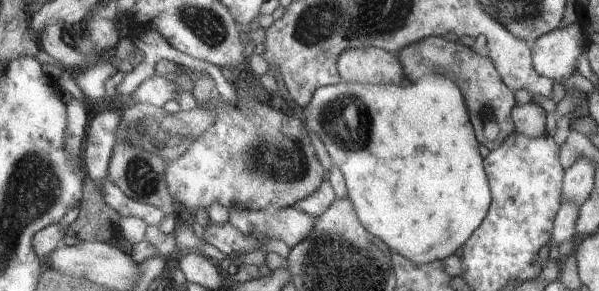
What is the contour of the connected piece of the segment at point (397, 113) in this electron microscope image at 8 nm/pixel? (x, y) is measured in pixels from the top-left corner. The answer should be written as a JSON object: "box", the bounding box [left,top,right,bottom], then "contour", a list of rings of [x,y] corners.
{"box":[301,72,493,264],"contour":[[[439,72],[421,76],[417,81],[407,83],[405,86],[393,84],[360,84],[357,82],[341,81],[338,84],[322,86],[314,93],[309,104],[301,108],[302,117],[308,124],[308,129],[322,139],[325,149],[333,165],[337,166],[346,178],[346,186],[349,191],[348,199],[354,204],[359,219],[368,231],[386,242],[393,254],[399,254],[410,258],[416,264],[430,264],[441,262],[445,257],[453,255],[469,236],[482,225],[493,203],[493,193],[489,193],[490,183],[486,171],[483,171],[483,157],[479,155],[479,143],[473,133],[473,122],[469,121],[469,113],[465,107],[460,87],[453,83],[453,79],[447,79],[447,75]]]}

